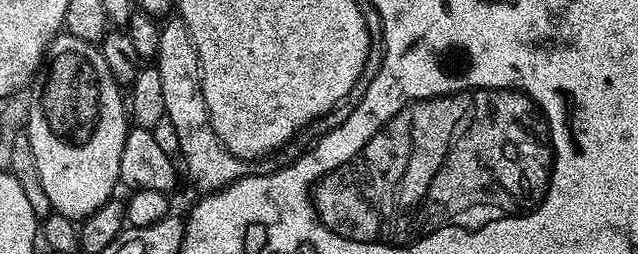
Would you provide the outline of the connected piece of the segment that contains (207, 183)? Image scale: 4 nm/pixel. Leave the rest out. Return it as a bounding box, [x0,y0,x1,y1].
[156,18,260,193]

